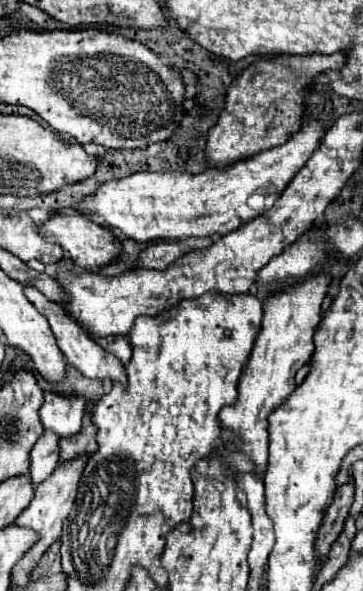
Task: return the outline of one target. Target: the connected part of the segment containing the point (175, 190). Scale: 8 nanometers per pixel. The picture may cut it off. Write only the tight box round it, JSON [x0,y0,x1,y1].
[75,119,325,243]

